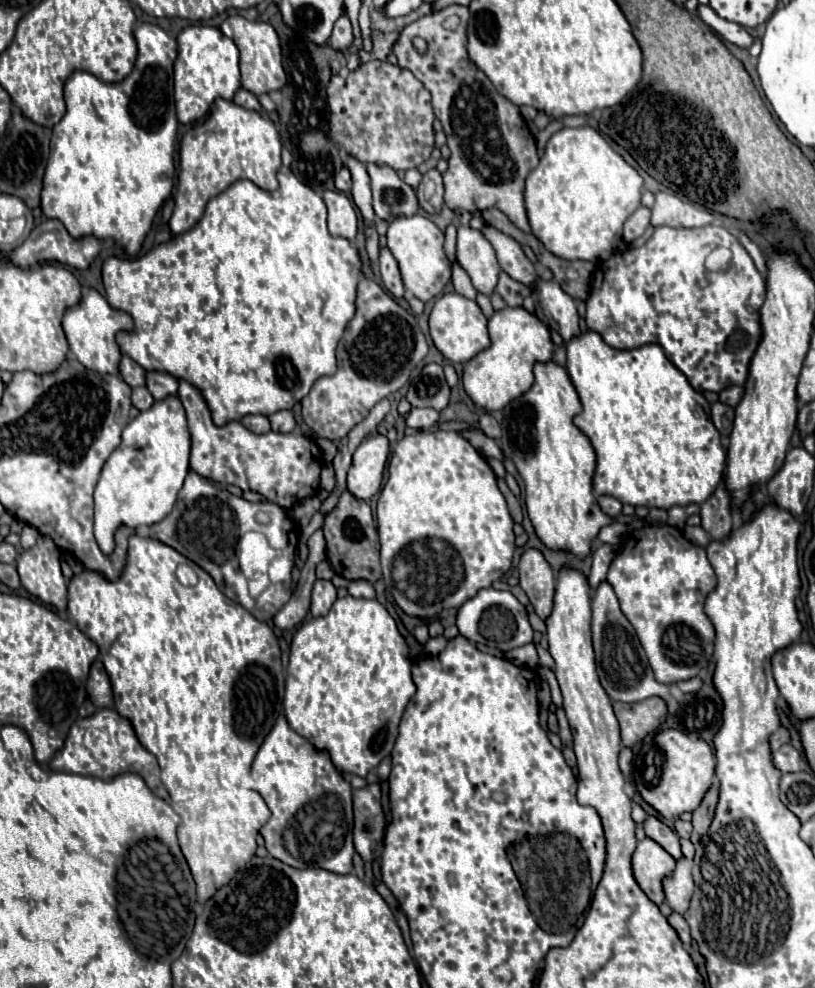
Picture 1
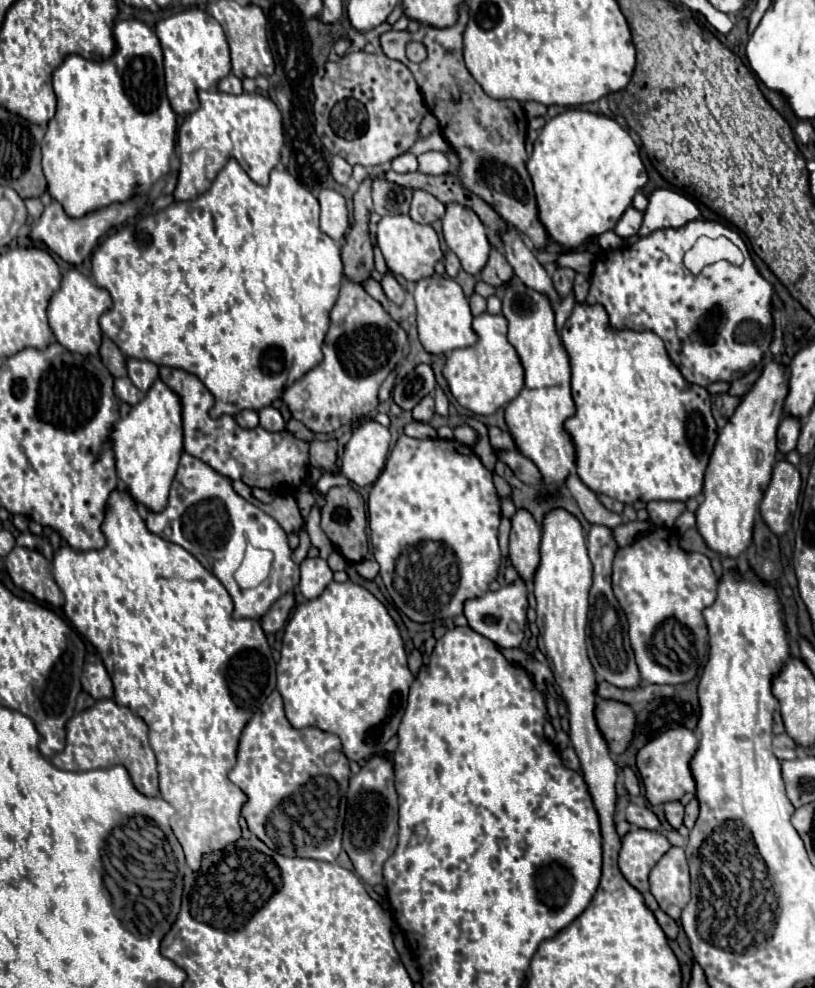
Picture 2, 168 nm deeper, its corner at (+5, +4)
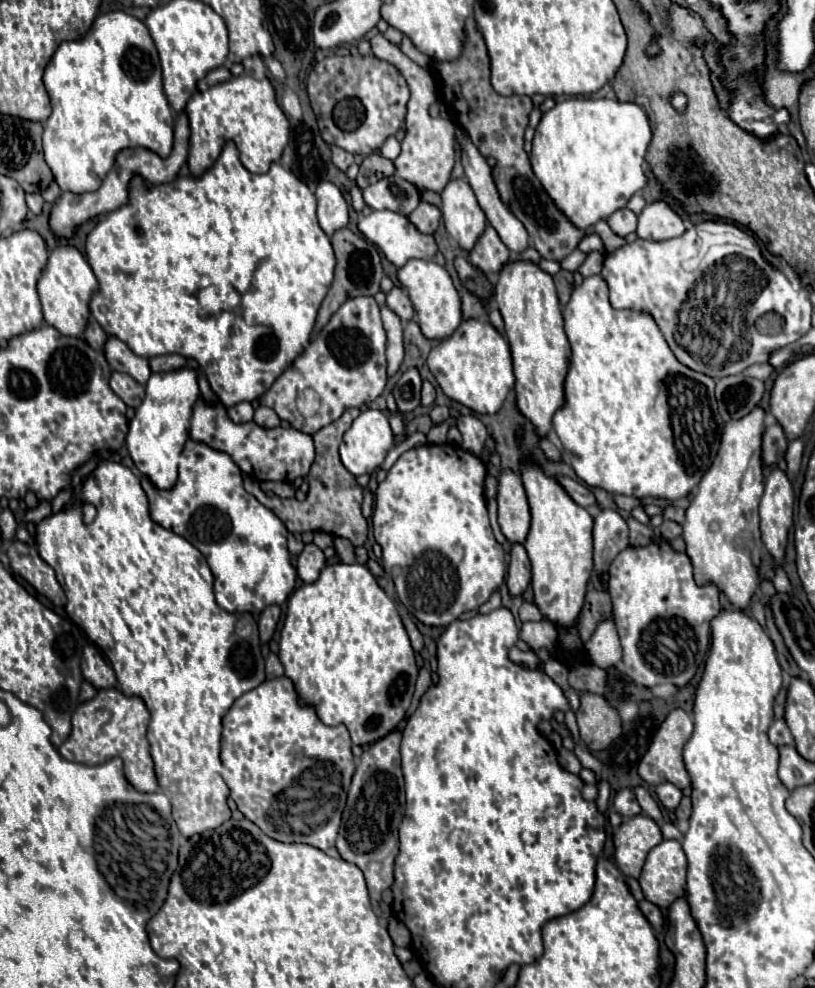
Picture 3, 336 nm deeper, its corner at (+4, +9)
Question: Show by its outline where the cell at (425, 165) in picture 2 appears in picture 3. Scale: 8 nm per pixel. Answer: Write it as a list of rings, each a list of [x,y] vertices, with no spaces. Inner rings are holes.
[[[384,34],[372,36],[370,44],[372,44],[372,52],[378,58],[382,58],[386,62],[392,62],[406,76],[406,82],[408,82],[410,92],[412,92],[410,102],[408,102],[408,114],[406,114],[406,138],[402,140],[400,156],[394,160],[396,174],[402,176],[404,180],[412,182],[420,190],[442,192],[442,188],[448,184],[448,178],[450,178],[450,172],[452,172],[452,166],[454,166],[456,126],[446,118],[432,118],[428,114],[428,106],[432,102],[436,102],[434,80],[432,80],[428,70],[424,70],[422,66],[412,62],[408,56],[404,56],[402,50],[396,44],[392,44],[390,40],[384,38]]]

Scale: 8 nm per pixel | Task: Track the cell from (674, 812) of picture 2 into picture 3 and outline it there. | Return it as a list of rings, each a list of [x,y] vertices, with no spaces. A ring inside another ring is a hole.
[[[666,782],[666,784],[660,784],[656,786],[656,794],[658,794],[658,800],[660,804],[668,810],[668,812],[674,812],[682,800],[682,790],[676,788],[674,784]]]

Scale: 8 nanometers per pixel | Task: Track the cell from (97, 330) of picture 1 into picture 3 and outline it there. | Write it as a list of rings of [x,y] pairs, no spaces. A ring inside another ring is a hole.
[[[70,244],[58,246],[50,252],[48,264],[42,272],[42,278],[38,280],[38,294],[42,300],[42,312],[44,320],[58,328],[64,336],[82,336],[88,318],[90,318],[90,300],[98,292],[98,280],[90,268],[90,264],[84,260],[84,256]]]

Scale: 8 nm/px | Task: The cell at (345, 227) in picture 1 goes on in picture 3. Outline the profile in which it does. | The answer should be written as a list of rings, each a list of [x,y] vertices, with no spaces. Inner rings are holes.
[[[320,182],[316,188],[318,198],[318,224],[332,236],[336,230],[348,224],[348,204],[342,192],[332,182]]]

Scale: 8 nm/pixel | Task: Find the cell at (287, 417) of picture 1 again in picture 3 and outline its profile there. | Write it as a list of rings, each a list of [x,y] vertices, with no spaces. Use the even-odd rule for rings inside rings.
[[[258,406],[256,414],[254,414],[254,422],[258,426],[262,426],[262,428],[276,428],[280,424],[280,418],[278,418],[278,414],[272,408]]]

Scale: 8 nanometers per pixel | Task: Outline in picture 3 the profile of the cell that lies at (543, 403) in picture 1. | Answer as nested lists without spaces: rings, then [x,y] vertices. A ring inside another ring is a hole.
[[[530,262],[506,264],[498,276],[496,304],[504,318],[504,332],[514,360],[516,408],[544,438],[552,430],[554,414],[564,406],[564,380],[570,366],[570,344],[564,334],[552,276]]]

